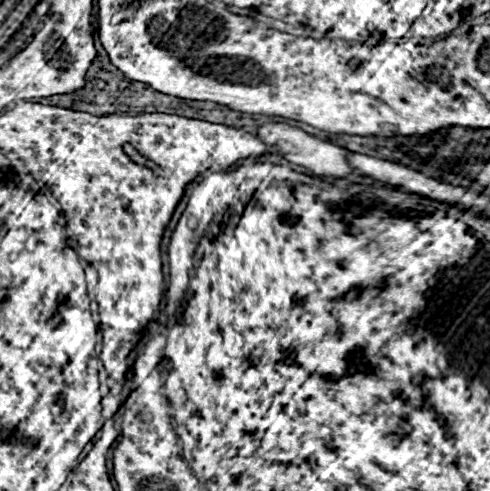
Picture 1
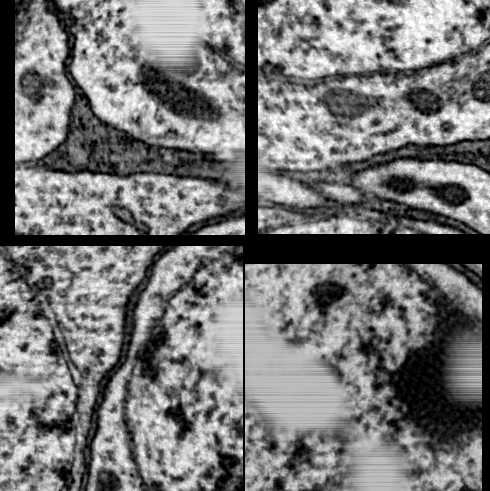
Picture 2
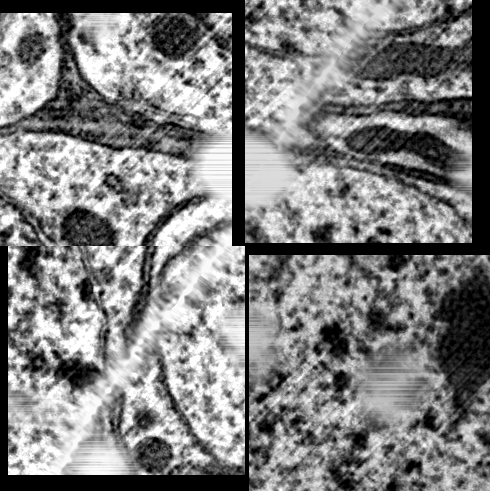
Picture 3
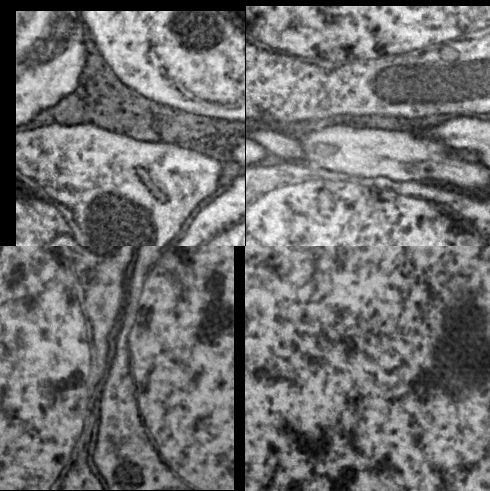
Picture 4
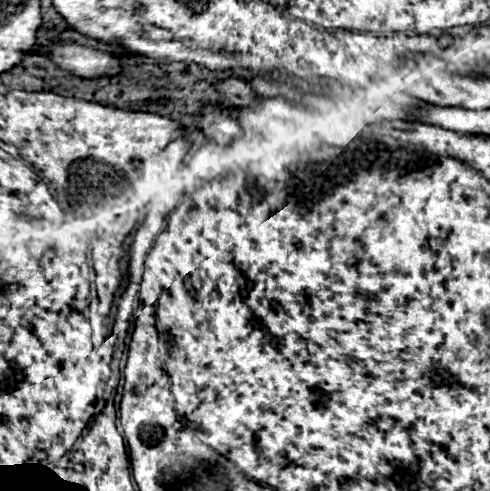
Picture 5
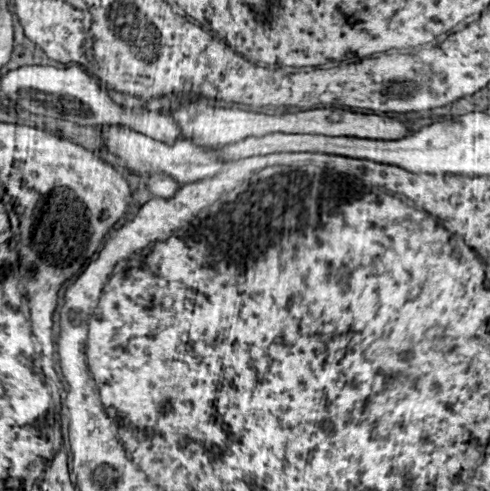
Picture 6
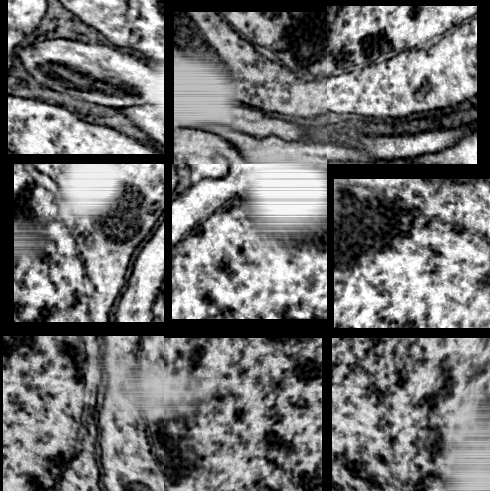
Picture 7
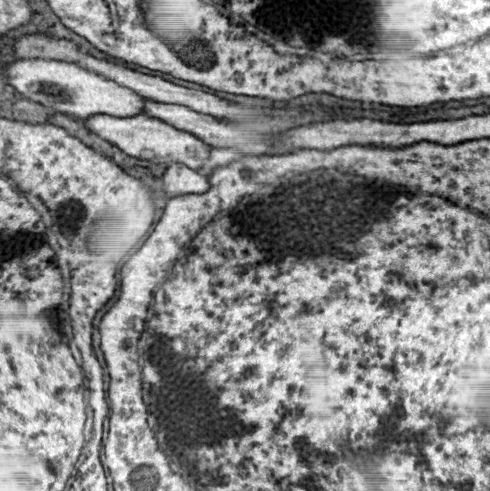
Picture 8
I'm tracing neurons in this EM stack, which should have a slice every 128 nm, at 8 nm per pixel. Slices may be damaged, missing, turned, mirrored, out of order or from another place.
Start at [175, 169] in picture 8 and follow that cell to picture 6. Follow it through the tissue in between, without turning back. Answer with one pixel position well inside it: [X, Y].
[157, 185]

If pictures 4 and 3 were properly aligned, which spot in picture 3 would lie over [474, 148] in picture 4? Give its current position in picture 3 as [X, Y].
[460, 131]

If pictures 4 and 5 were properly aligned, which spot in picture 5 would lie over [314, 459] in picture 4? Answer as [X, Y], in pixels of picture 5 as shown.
[331, 415]

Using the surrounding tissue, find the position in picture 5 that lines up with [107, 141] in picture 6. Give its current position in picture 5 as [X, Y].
[143, 100]

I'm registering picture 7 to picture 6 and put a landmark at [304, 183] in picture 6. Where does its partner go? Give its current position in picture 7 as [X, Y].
[360, 205]

